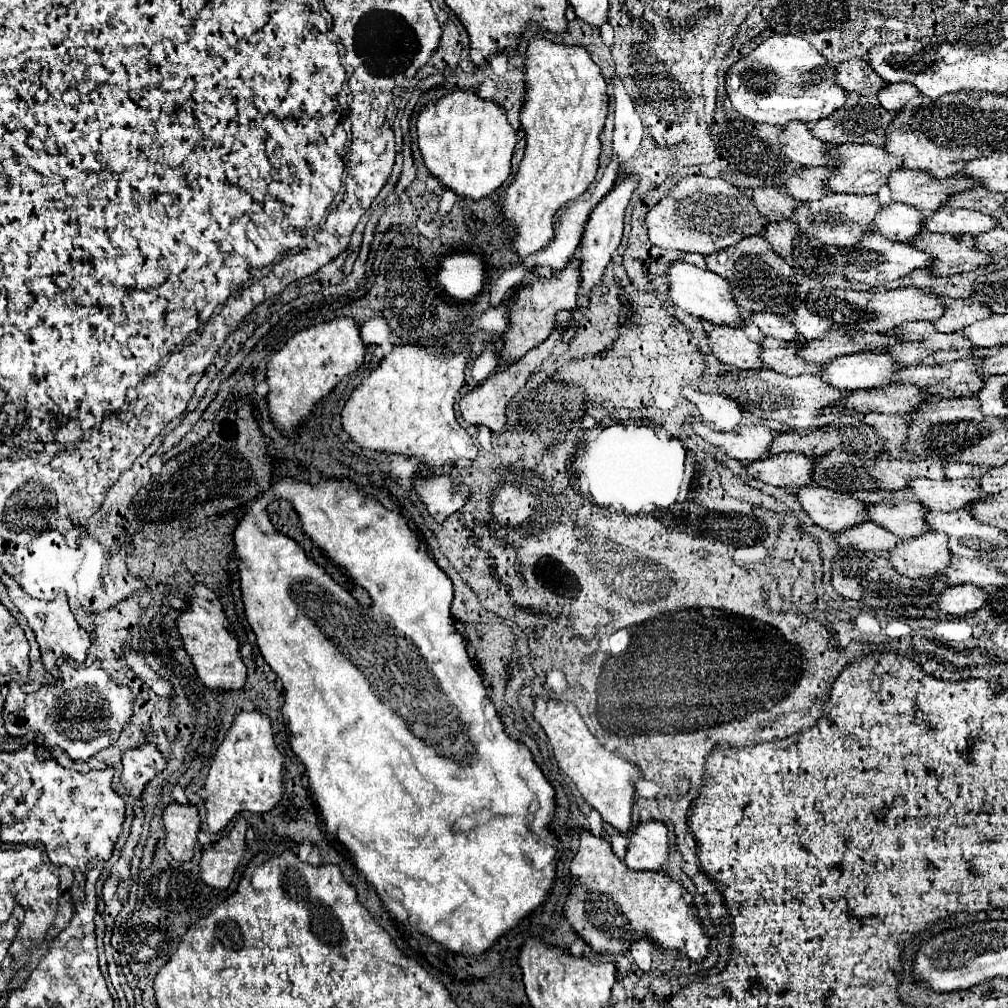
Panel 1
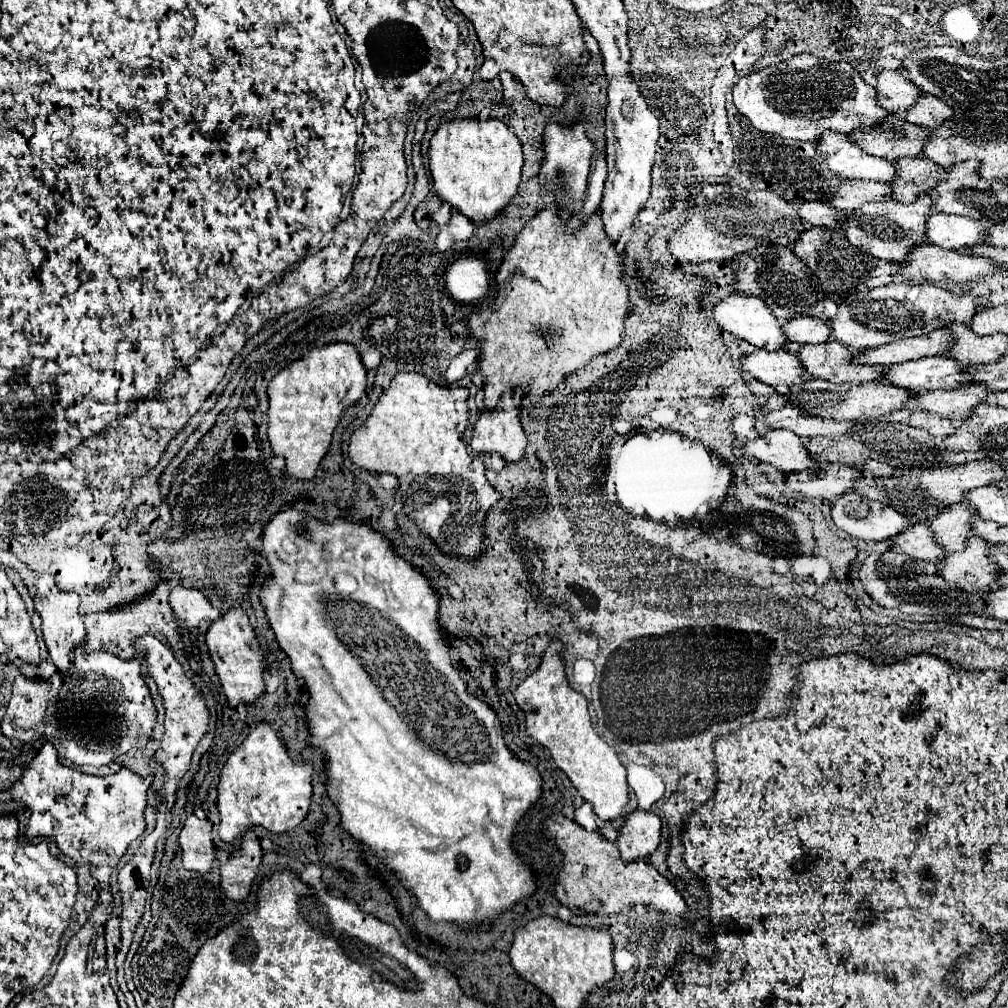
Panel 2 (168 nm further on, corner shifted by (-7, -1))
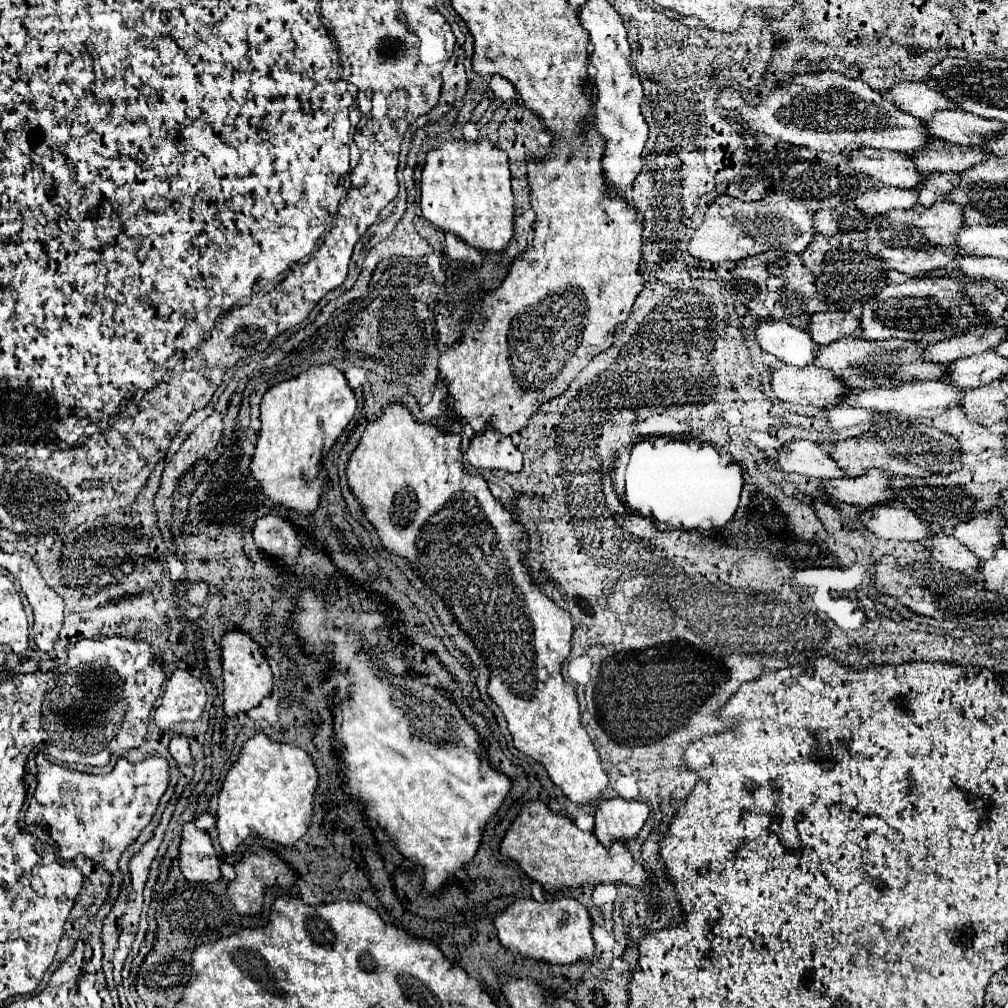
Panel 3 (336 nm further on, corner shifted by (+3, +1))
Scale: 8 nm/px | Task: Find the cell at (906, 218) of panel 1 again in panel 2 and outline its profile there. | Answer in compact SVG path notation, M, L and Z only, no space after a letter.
M928 214L926 216L926 232L924 238L928 244L962 250L966 246L982 244L984 224L978 220L970 220L968 216L948 216L948 214Z

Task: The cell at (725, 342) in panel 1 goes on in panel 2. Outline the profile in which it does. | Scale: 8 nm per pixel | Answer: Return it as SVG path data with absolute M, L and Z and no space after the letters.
M788 344L788 348L780 348L772 352L762 348L762 350L744 354L740 358L742 368L750 372L756 380L772 386L776 392L786 394L790 386L810 380L800 366L798 354L792 352L792 346L796 344Z

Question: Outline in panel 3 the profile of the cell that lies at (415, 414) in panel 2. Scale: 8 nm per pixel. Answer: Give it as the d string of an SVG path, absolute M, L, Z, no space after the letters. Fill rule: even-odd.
M388 404L388 408L384 408L382 416L374 422L368 424L358 448L352 452L348 466L346 466L346 478L348 478L348 486L350 492L354 494L354 498L362 504L362 512L366 516L366 520L376 528L382 546L408 560L408 566L418 574L418 578L424 580L426 586L430 586L442 600L444 604L450 608L454 622L460 626L460 630L464 630L468 634L468 638L474 642L474 646L480 650L480 654L484 656L488 668L490 668L490 682L488 682L488 696L494 700L494 704L502 710L506 722L508 722L508 730L512 734L512 742L514 748L518 748L520 752L532 756L536 762L540 762L550 780L564 792L564 796L574 802L574 804L588 804L592 800L596 800L608 786L608 774L602 768L602 762L598 758L598 752L588 736L588 732L582 728L580 724L580 708L578 708L578 698L576 698L576 690L572 684L566 684L562 678L562 662L570 656L572 650L572 634L574 634L574 620L572 616L558 608L532 580L530 568L526 566L526 550L528 550L528 534L526 528L522 528L520 524L516 524L516 520L512 518L512 514L492 496L486 480L482 476L470 474L470 470L466 470L466 464L462 460L462 452L460 452L460 434L440 434L434 426L430 424L420 424L412 418L410 410L402 404ZM482 514L486 514L486 522L490 522L490 526L482 526Z

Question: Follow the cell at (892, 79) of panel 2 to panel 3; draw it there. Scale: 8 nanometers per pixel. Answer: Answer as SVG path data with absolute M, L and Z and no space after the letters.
M898 82L890 90L890 96L898 108L922 120L932 120L936 110L958 108L956 102L952 102L944 92L932 90L924 82Z

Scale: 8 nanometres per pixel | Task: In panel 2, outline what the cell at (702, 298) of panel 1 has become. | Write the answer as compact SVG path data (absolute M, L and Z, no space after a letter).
M734 292L726 298L722 298L714 308L712 308L714 320L720 324L722 330L750 342L756 348L766 348L766 350L776 350L786 344L786 336L778 324L778 320L772 316L768 306L756 298L756 296L746 296L742 292Z

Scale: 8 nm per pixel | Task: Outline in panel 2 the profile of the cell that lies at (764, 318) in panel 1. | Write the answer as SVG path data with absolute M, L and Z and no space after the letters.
M810 316L788 320L782 326L782 332L786 334L788 340L798 344L822 344L830 336L826 322L820 318L810 318Z

